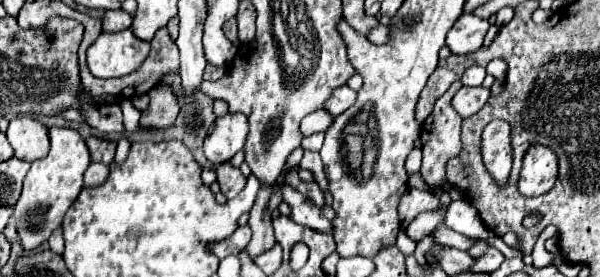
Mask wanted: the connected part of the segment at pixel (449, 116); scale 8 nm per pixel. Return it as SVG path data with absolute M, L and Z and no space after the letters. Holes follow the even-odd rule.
M457 80L457 82L453 82L451 84L451 88L441 96L435 102L435 108L433 108L433 112L431 112L431 116L425 120L425 124L421 126L421 142L423 142L423 166L421 166L421 176L423 176L423 180L427 182L427 184L431 184L431 186L439 186L443 180L445 180L445 164L447 164L447 160L449 158L453 158L453 156L457 156L459 152L461 152L461 140L459 140L459 136L461 136L461 116L453 110L452 100L453 96L455 96L455 92L461 88L463 84ZM427 164L431 164L433 168L433 174L425 174L427 172Z

